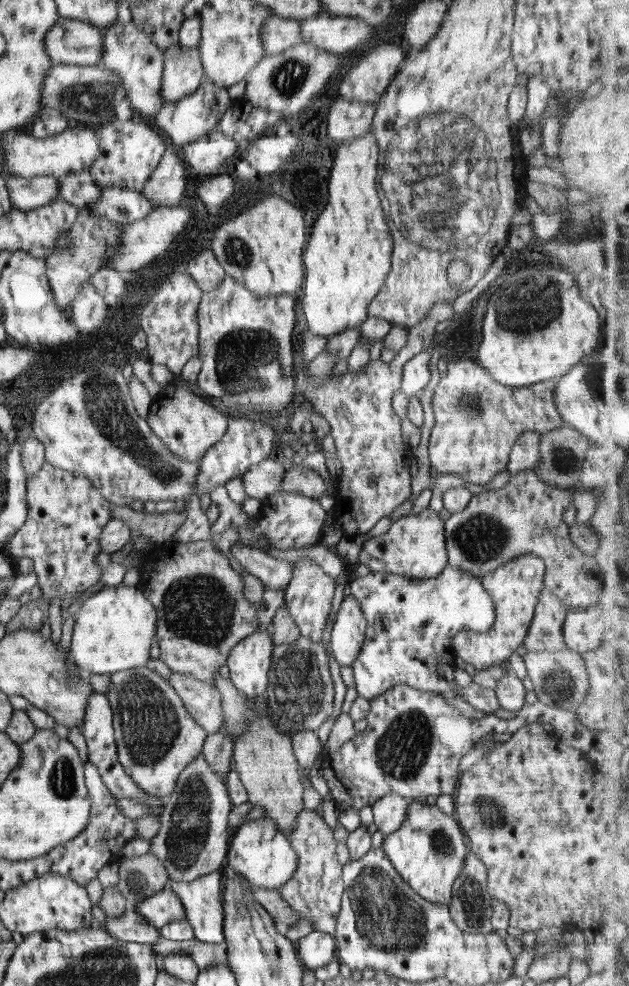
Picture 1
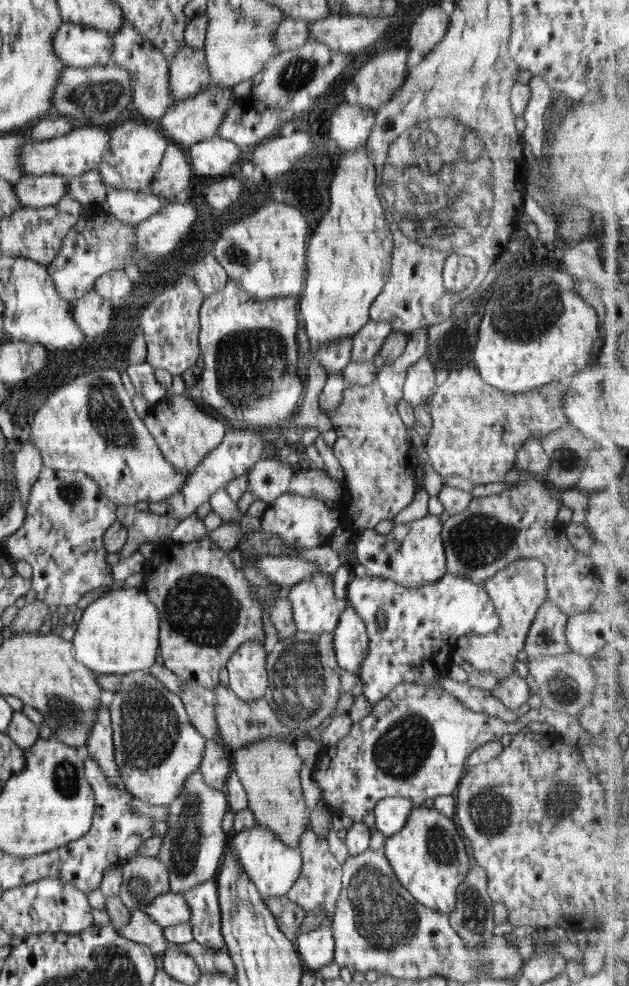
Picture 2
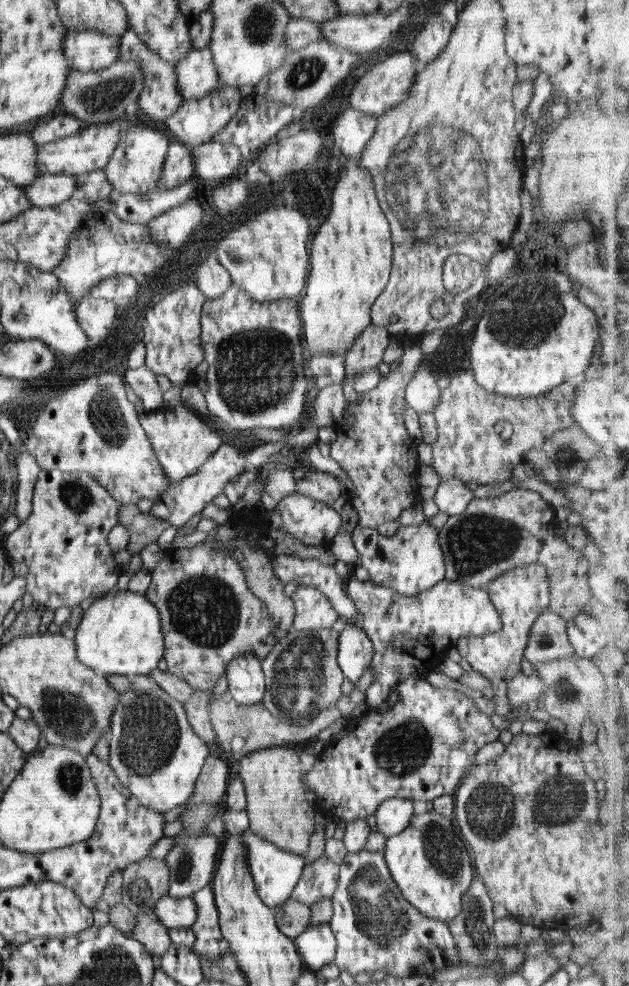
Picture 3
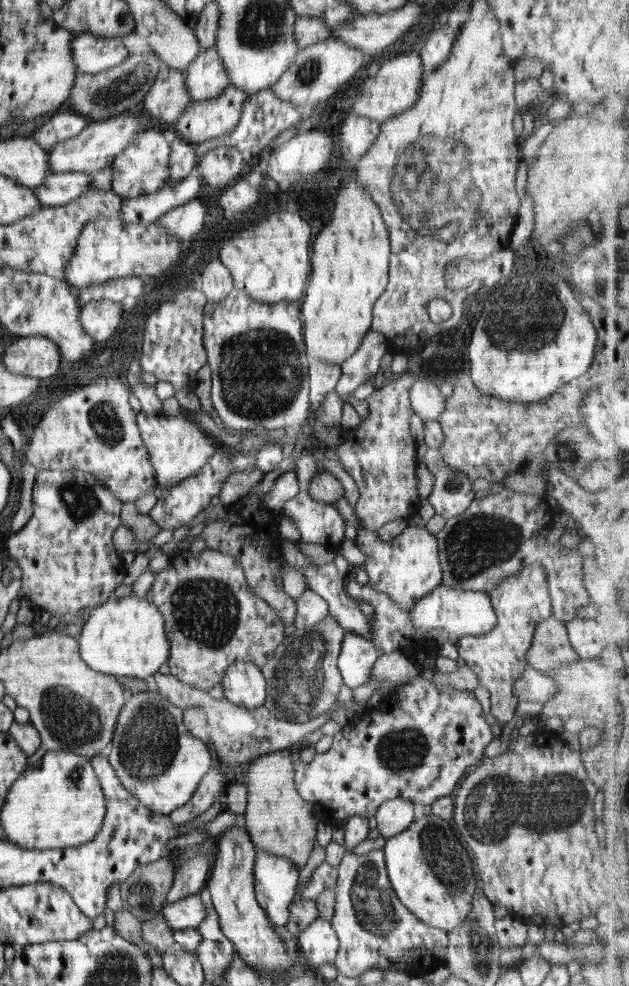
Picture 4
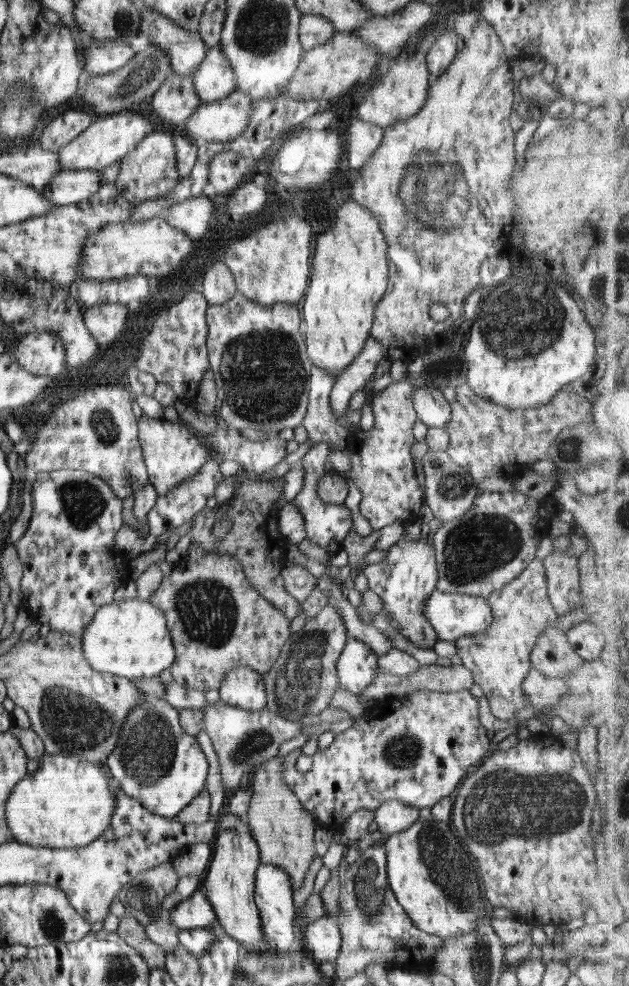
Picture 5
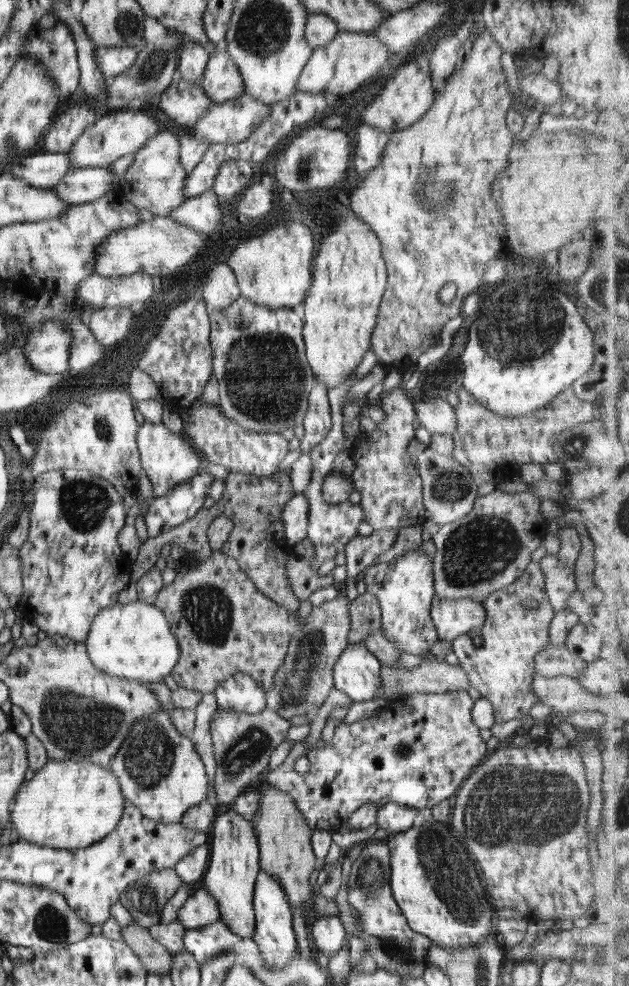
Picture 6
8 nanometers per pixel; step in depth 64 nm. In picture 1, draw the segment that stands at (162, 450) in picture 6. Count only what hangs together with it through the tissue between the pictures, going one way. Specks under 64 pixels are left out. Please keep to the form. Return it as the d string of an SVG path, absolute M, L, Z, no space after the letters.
M174 381L172 385L158 393L146 416L148 425L168 450L178 455L180 459L188 459L189 462L198 462L210 447L222 439L228 426L228 419L228 414L223 412L222 408L213 404L210 398L206 398L197 389L188 387L184 381Z

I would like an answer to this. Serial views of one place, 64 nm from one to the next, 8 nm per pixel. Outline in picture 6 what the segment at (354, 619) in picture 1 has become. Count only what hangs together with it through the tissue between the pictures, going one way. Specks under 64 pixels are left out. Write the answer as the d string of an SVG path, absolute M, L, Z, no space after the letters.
M350 645L335 663L335 688L346 693L353 703L370 701L381 688L381 666L365 646Z

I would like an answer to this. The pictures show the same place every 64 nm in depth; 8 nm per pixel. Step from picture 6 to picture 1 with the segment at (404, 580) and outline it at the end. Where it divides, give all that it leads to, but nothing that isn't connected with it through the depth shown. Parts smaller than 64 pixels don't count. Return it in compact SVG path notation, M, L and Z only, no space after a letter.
M427 507L418 514L400 517L390 525L386 533L364 541L359 554L360 564L365 564L370 572L374 573L394 573L412 579L431 579L439 575L448 564L446 539L444 521L439 513Z

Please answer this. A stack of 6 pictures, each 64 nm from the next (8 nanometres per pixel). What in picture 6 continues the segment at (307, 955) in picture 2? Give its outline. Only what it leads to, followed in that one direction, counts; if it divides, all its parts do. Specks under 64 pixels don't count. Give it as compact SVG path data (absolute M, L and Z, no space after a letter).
M329 916L315 918L310 926L309 939L315 949L332 958L342 948L345 941L345 929L340 917Z

